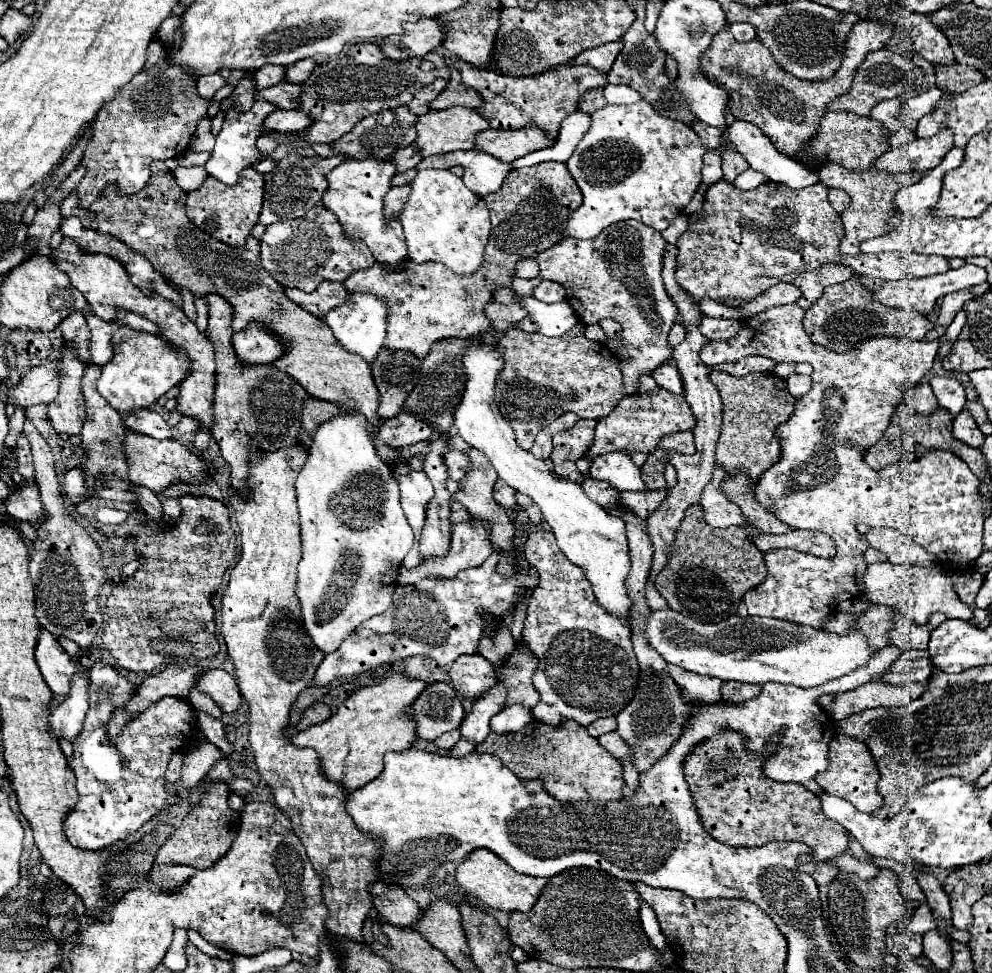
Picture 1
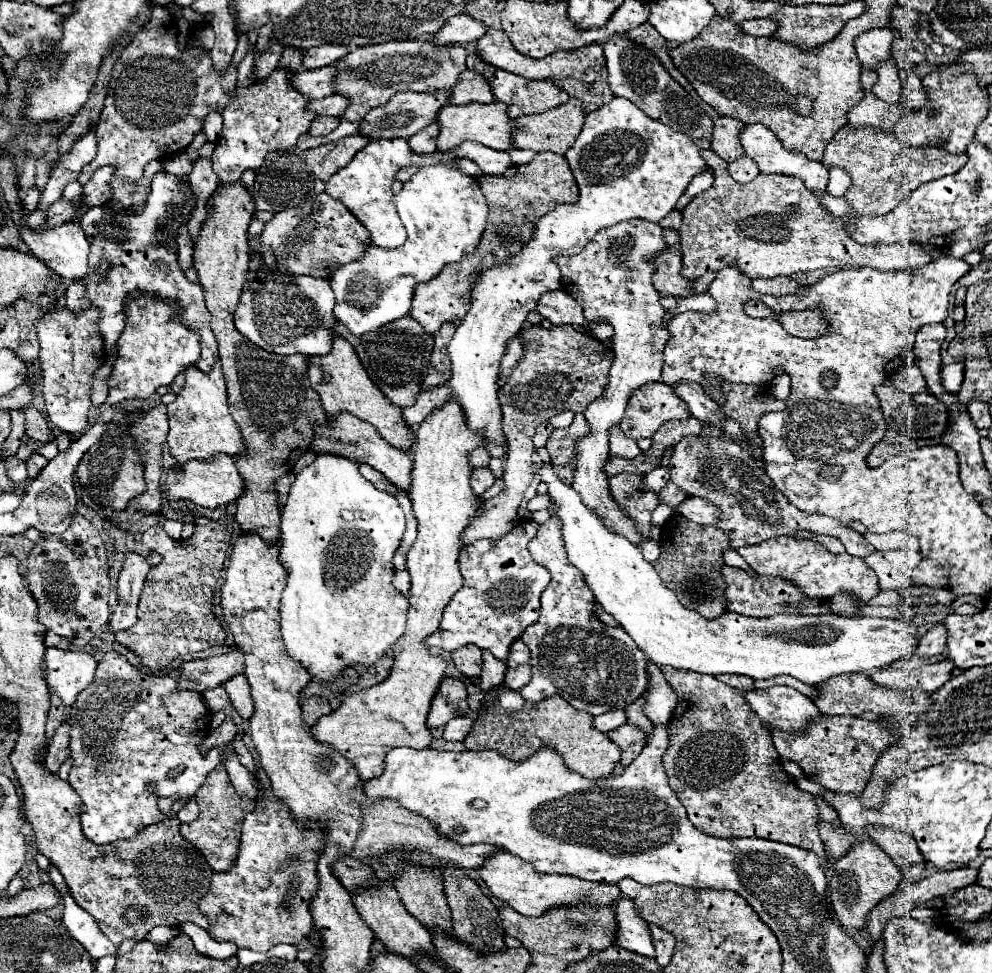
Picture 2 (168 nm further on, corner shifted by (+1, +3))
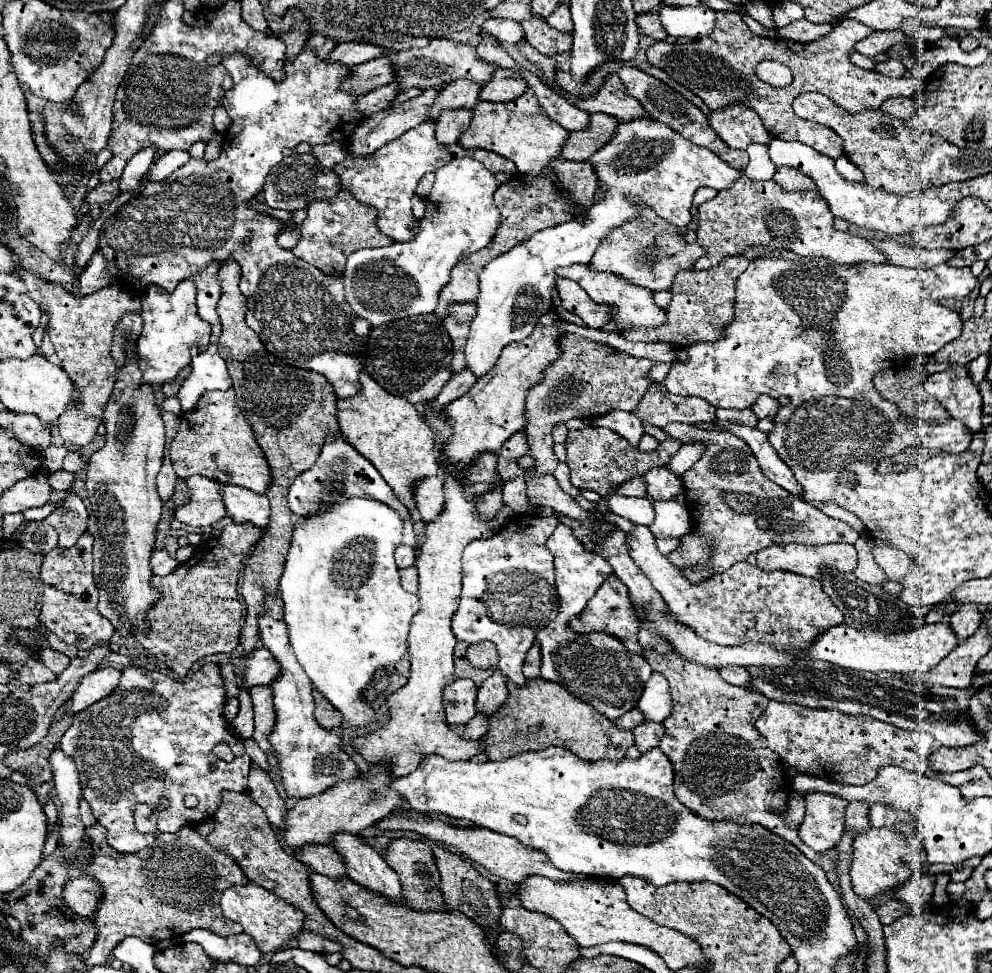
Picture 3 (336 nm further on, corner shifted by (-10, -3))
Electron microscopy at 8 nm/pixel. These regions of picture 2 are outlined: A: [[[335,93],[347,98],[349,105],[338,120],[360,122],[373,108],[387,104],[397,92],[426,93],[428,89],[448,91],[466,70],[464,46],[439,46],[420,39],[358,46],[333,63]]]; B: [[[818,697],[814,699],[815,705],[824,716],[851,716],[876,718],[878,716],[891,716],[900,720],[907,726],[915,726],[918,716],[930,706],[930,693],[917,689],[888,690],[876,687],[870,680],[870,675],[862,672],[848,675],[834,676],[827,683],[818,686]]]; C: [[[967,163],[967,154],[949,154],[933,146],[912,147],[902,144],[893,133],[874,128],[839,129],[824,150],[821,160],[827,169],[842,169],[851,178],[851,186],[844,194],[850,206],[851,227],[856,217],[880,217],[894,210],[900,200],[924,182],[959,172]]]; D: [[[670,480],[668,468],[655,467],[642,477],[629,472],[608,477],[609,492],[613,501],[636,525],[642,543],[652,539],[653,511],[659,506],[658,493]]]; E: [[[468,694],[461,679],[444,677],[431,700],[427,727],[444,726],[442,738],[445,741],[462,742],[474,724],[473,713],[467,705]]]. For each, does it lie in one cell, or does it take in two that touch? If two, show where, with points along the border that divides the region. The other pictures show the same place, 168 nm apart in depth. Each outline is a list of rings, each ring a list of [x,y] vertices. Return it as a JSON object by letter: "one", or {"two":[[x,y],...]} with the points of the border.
{"A":"one","B":"one","C":"one","D":{"two":[[643,477],[641,485],[657,494]]},"E":{"two":[[472,716],[458,716],[451,719],[444,726]]}}

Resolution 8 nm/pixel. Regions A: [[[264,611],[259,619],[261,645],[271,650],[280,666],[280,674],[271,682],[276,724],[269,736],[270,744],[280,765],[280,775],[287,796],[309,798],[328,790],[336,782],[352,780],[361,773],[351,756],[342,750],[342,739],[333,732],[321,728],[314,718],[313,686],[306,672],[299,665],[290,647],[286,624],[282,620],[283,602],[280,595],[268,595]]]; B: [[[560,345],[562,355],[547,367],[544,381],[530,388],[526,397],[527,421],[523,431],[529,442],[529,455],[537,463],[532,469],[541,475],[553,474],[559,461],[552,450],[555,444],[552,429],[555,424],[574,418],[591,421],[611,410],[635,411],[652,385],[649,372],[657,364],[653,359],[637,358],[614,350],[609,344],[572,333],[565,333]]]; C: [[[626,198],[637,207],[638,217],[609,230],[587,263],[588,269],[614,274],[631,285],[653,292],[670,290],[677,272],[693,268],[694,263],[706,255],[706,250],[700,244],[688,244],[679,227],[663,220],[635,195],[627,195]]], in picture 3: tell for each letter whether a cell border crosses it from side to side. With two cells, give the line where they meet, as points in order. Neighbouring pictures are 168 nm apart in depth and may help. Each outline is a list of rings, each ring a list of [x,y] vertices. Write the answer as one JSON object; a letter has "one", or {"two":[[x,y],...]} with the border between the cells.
{"A":"one","B":"one","C":"one"}

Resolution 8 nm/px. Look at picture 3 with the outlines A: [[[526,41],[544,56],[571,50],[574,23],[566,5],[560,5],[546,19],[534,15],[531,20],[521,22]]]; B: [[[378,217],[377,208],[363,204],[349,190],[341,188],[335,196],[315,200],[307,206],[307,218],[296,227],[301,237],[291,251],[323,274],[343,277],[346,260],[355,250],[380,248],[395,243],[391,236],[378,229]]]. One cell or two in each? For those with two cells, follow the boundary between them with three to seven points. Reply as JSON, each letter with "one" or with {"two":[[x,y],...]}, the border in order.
{"A":{"two":[[545,19],[547,23],[559,31],[571,33]]},"B":"one"}

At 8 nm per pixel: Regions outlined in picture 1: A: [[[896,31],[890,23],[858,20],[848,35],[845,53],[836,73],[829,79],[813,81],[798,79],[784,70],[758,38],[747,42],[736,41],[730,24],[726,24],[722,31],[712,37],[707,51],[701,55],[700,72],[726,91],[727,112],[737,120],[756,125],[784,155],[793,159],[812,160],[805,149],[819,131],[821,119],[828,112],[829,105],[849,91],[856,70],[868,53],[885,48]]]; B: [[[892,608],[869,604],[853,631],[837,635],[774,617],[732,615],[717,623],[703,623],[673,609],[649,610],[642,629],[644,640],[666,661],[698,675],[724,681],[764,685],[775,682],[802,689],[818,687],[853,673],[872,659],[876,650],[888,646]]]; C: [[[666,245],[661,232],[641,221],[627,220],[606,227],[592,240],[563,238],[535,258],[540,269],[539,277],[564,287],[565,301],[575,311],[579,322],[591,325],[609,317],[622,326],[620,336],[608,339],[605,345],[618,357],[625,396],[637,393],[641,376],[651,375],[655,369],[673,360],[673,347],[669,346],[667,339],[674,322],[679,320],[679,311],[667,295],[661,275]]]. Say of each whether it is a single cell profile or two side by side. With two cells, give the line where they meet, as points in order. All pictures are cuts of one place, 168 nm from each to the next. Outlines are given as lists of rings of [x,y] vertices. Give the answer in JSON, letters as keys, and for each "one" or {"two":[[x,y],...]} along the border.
{"A":"one","B":{"two":[[853,630],[859,630],[869,644],[877,649]]},"C":"one"}

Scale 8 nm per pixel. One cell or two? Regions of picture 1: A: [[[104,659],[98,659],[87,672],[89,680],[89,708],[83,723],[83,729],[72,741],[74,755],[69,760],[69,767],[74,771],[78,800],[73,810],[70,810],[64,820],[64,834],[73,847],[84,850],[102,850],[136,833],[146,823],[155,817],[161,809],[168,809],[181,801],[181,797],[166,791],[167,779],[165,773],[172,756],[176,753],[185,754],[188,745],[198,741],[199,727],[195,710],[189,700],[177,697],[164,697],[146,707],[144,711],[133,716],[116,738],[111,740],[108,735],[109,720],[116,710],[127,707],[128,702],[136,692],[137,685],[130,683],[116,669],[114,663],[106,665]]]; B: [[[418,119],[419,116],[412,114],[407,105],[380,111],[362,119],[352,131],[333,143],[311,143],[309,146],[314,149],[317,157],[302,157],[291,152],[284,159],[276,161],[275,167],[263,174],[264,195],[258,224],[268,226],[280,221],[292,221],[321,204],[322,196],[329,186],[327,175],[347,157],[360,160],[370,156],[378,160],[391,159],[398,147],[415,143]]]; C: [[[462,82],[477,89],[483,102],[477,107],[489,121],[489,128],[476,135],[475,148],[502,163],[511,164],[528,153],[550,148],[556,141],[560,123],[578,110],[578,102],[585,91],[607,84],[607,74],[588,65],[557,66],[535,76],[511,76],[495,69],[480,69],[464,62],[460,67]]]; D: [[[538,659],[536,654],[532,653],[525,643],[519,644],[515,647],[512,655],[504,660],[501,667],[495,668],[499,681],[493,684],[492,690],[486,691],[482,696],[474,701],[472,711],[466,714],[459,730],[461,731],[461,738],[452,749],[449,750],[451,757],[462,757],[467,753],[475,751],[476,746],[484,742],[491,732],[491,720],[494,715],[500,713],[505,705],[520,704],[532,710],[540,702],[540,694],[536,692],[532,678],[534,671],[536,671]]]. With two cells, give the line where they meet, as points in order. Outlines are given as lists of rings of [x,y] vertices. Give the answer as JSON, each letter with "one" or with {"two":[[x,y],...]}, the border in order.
{"A":"one","B":{"two":[[317,156],[331,156],[340,153],[346,157]]},"C":{"two":[[489,128],[519,129],[531,124],[538,126],[549,137],[555,139]]},"D":{"two":[[499,679],[507,692],[507,696],[504,699],[505,704]]}}

